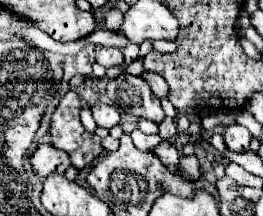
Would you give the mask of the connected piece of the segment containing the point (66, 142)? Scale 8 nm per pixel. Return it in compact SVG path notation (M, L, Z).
M68 91L52 115L50 137L56 149L62 149L70 155L76 169L92 165L102 153L102 139L96 133L90 133L80 123L80 99L76 91Z

